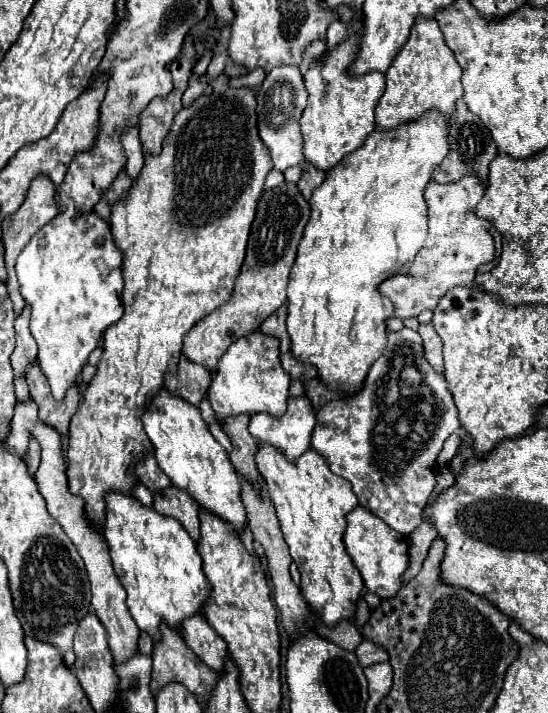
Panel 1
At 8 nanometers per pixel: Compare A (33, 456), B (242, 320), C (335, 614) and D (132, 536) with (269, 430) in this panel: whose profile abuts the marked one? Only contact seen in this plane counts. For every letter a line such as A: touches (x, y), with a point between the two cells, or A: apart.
A: apart
B: apart
C: touches (283, 453)
D: apart

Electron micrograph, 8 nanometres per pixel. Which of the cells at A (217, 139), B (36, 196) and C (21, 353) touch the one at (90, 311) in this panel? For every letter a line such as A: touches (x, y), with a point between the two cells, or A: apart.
A: touches (122, 281)
B: touches (21, 252)
C: touches (31, 331)

